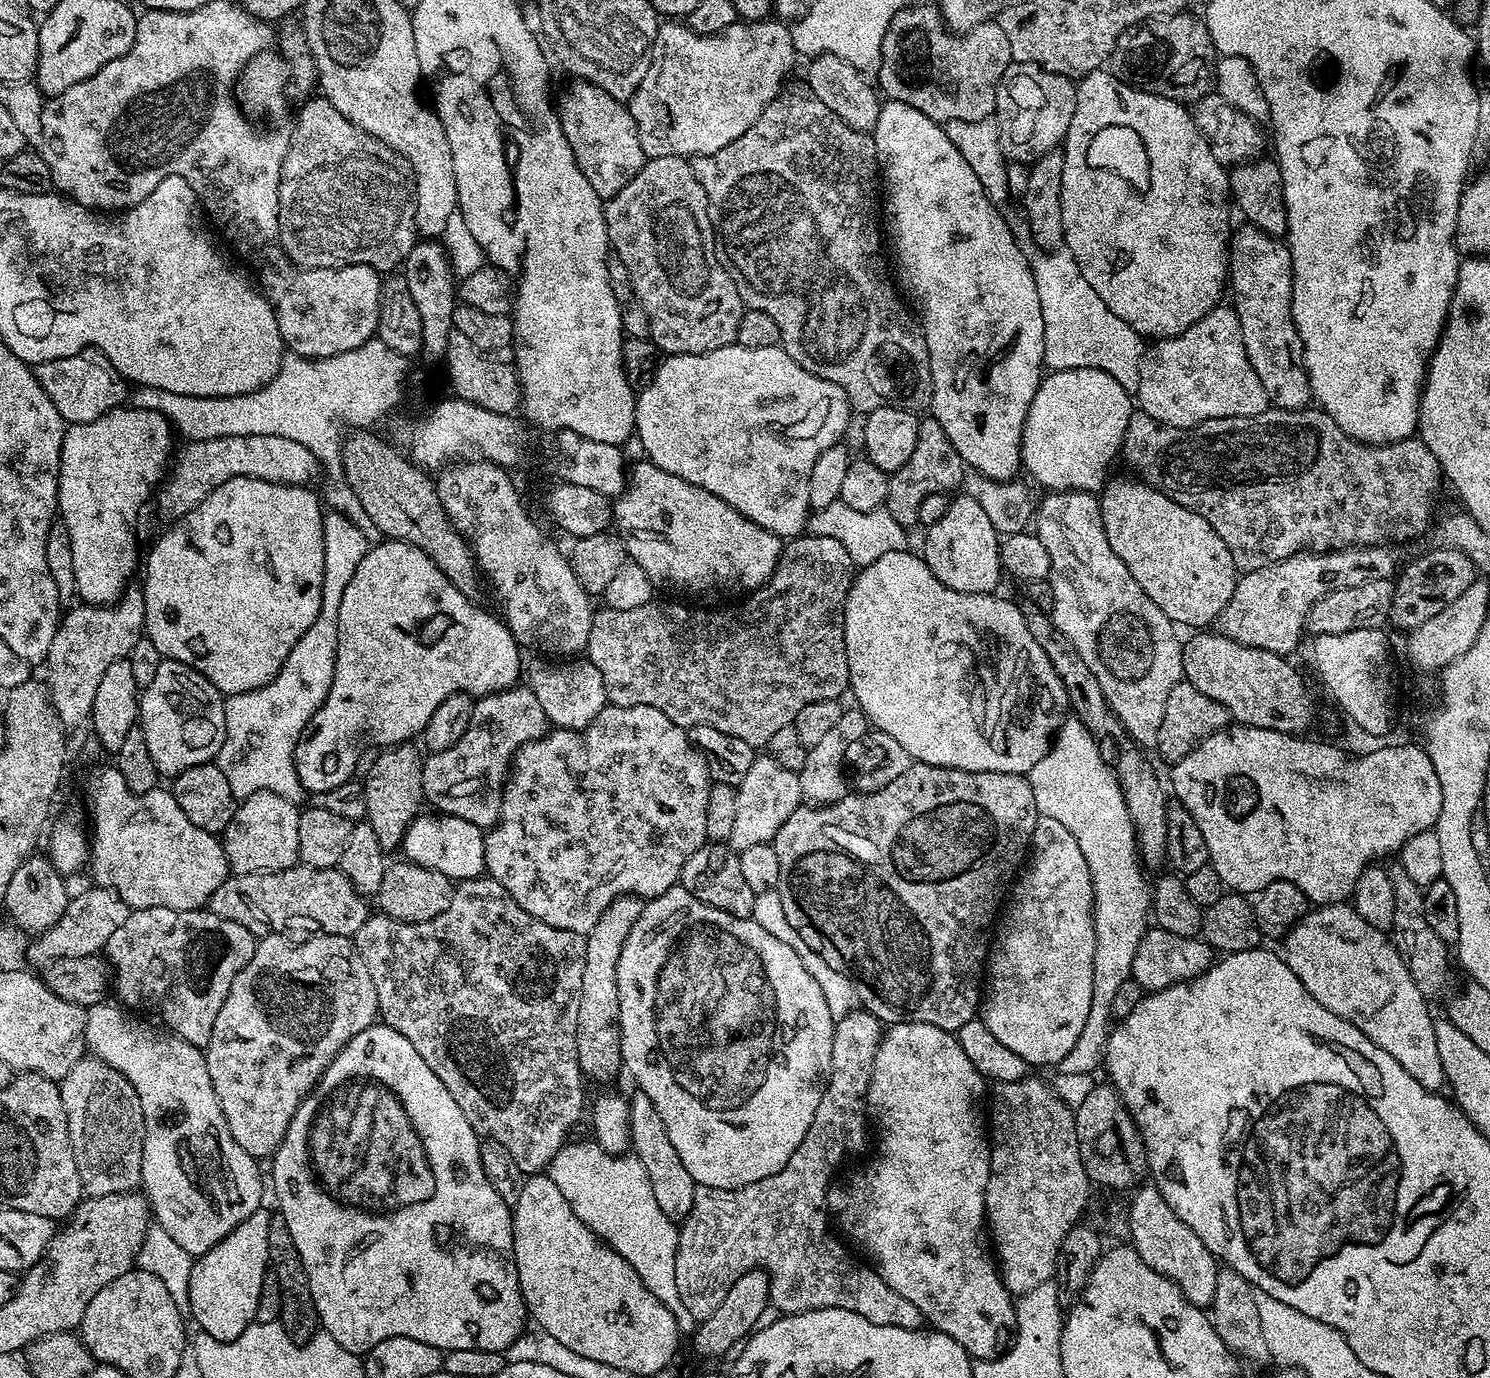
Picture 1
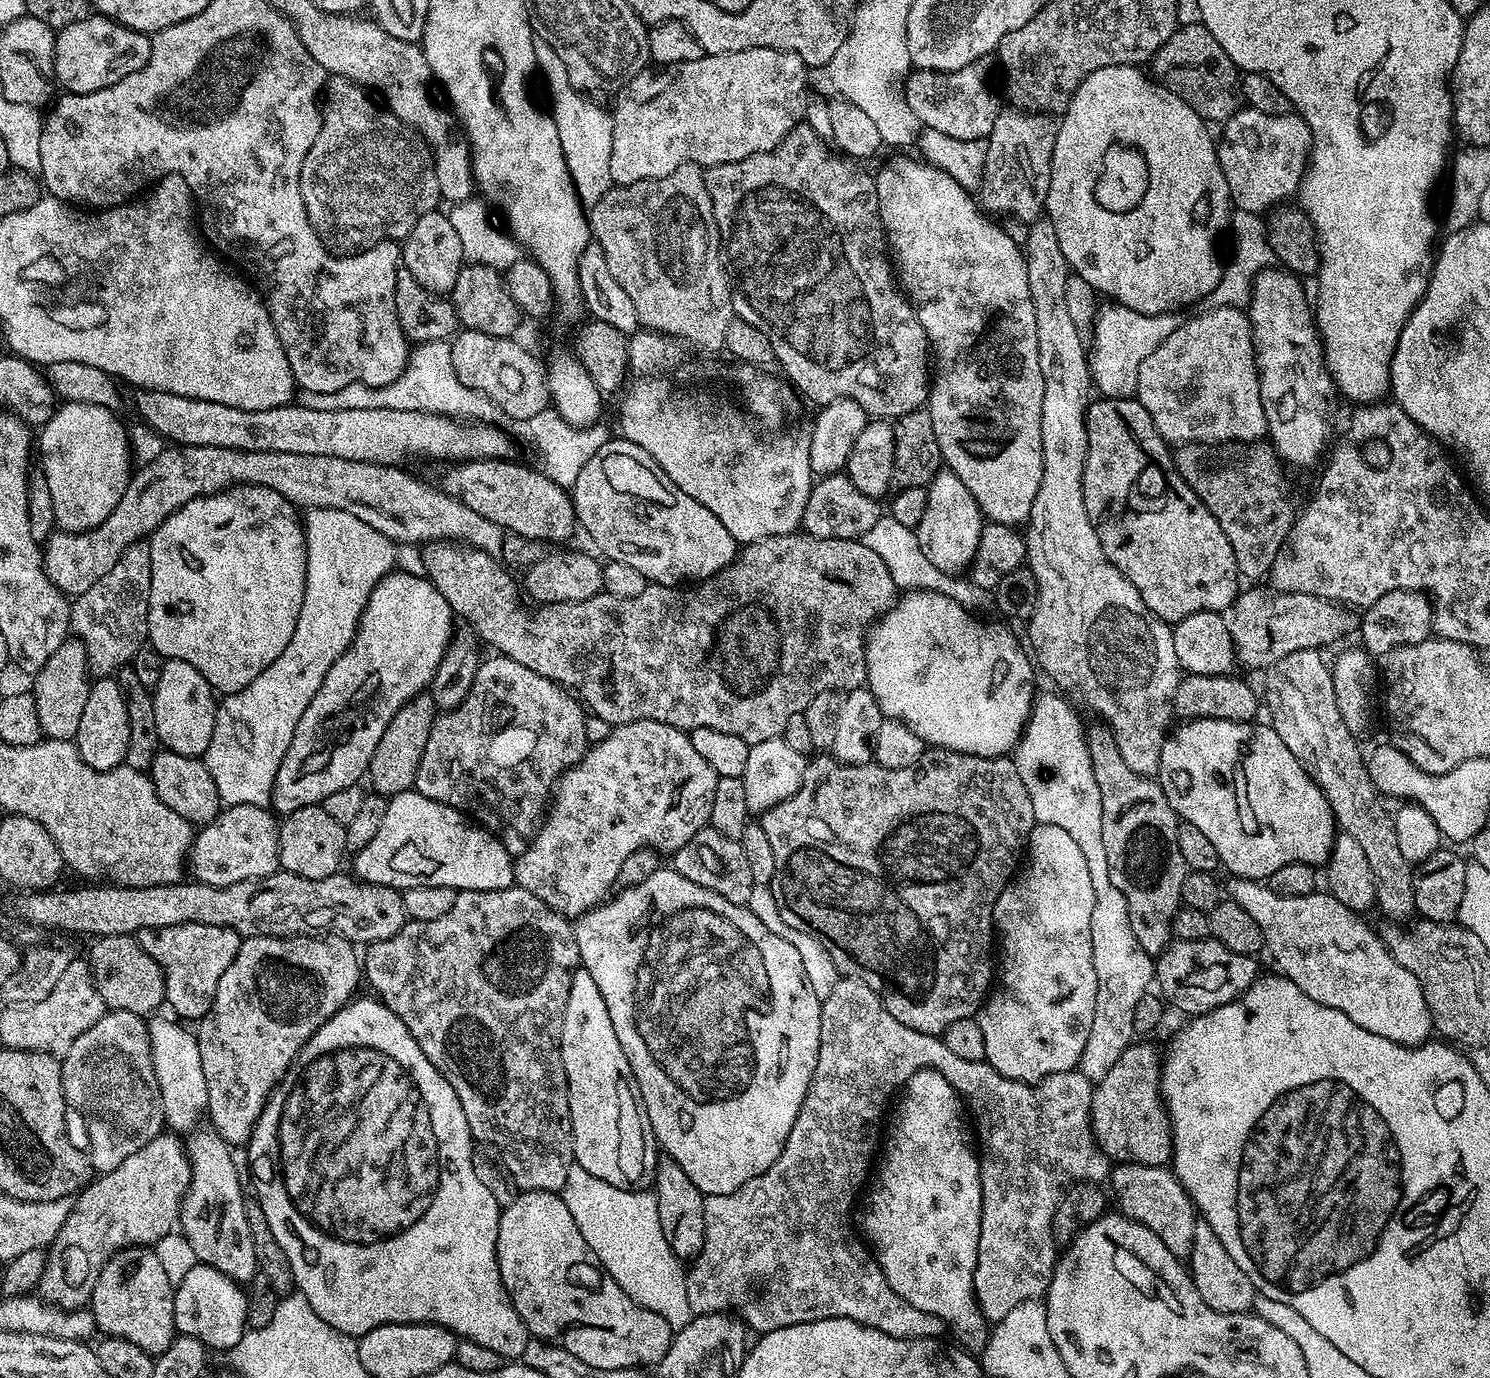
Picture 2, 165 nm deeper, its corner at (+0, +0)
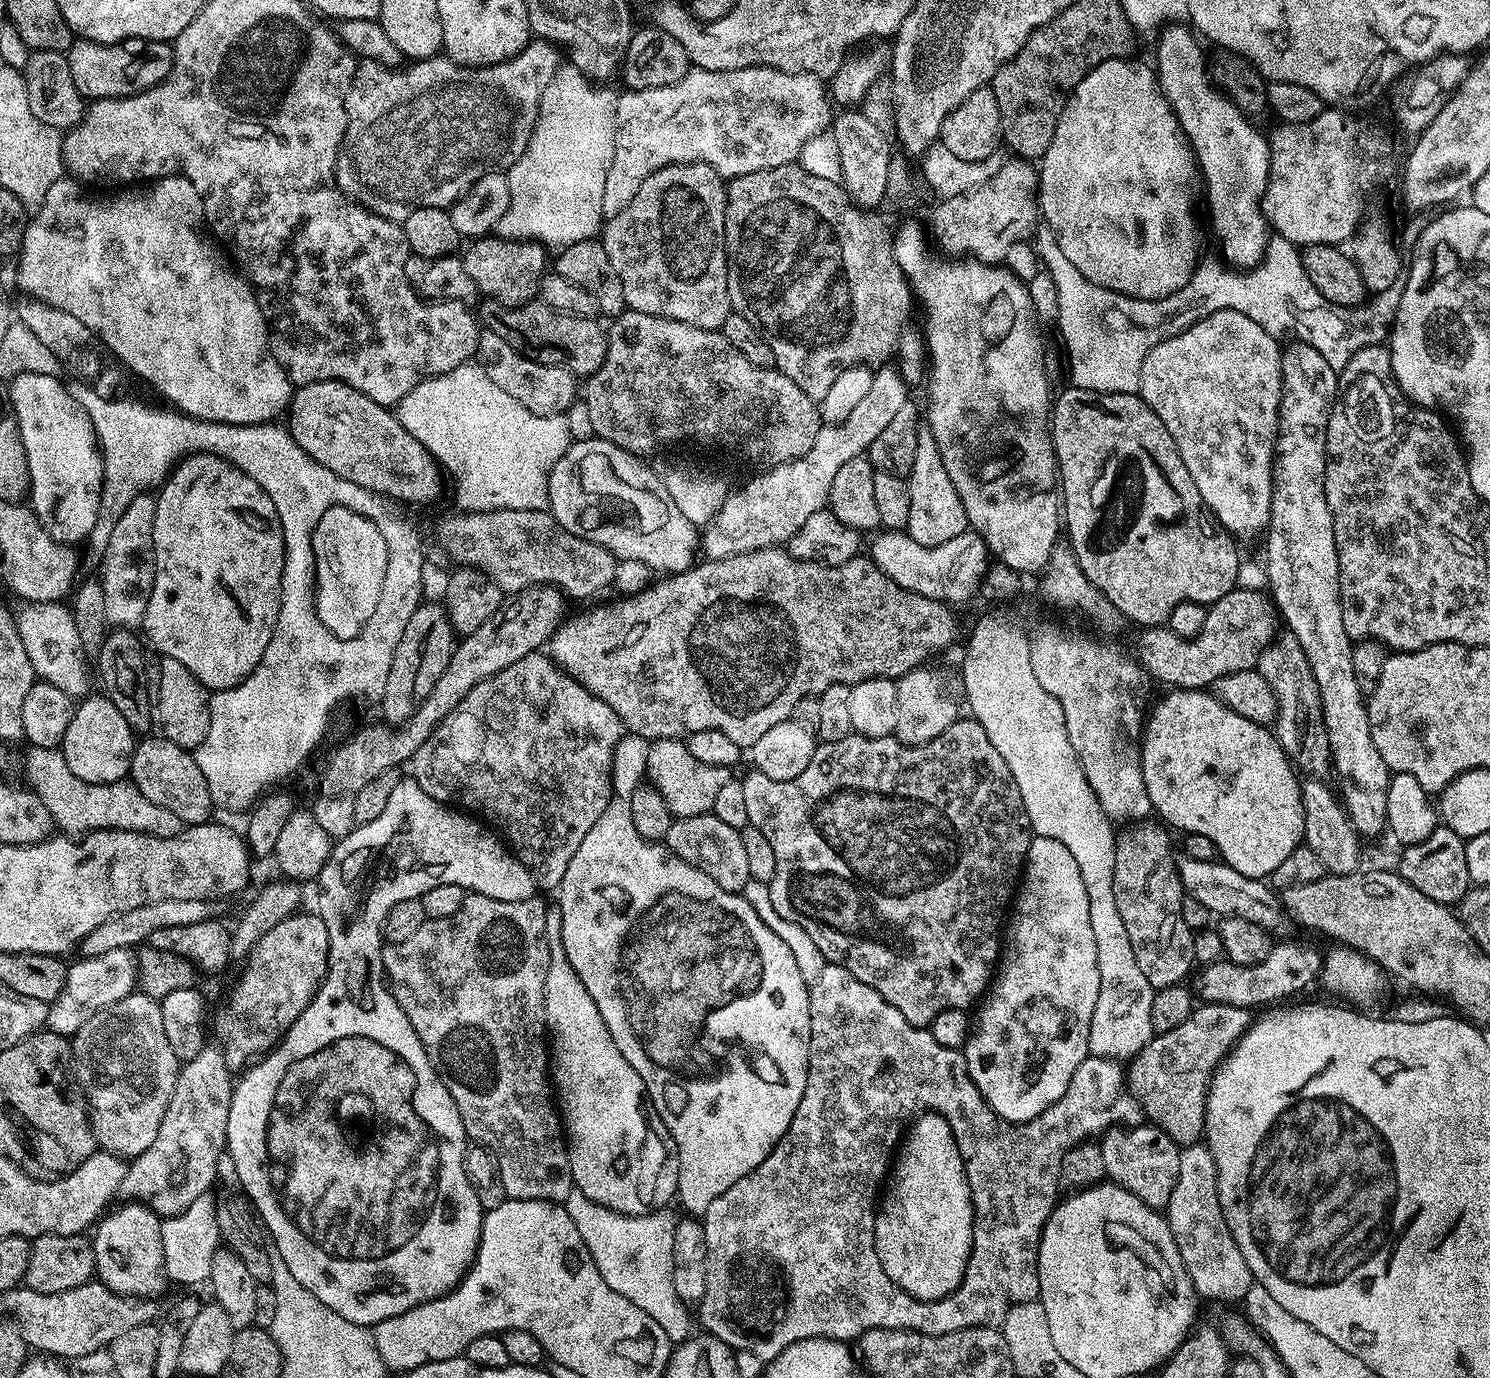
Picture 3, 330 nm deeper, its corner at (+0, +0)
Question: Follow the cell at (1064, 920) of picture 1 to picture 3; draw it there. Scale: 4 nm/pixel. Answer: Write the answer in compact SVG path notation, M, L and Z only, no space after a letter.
M1033 835L1030 846L1028 847L1028 858L1024 861L1022 869L1022 883L1019 885L1018 891L1014 896L1015 904L1014 911L1010 916L1010 924L1012 920L1012 933L1007 933L1006 943L1002 948L1002 955L998 961L998 971L995 973L994 979L983 997L982 1005L984 1009L980 1012L980 1029L973 1031L969 1035L967 1044L964 1045L962 1051L964 1053L964 1061L968 1067L968 1077L972 1079L972 1084L980 1091L980 1096L983 1098L985 1105L990 1109L993 1116L999 1116L1001 1121L1006 1124L1025 1124L1034 1118L1038 1118L1038 1114L1042 1114L1054 1102L1058 1102L1058 1098L1062 1098L1062 1094L1066 1094L1066 1086L1070 1085L1070 1078L1074 1076L1074 1070L1078 1070L1078 1066L1088 1053L1088 1039L1090 1038L1091 1019L1094 1015L1094 1006L1098 1002L1099 978L1098 978L1098 946L1094 946L1094 930L1090 930L1090 898L1086 898L1086 882L1082 882L1082 870L1078 870L1078 862L1074 862L1074 854L1070 854L1070 850L1066 850L1066 846L1062 846L1062 842L1058 842L1054 838L1046 838L1045 836Z

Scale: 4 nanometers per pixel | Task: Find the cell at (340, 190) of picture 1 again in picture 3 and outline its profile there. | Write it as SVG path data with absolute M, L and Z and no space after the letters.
M532 38L518 55L511 56L503 64L487 64L481 68L467 68L464 64L454 62L452 57L447 54L437 54L431 56L429 60L417 60L409 63L407 65L409 68L404 68L405 66L395 68L379 64L376 60L361 59L356 65L356 76L352 79L346 102L346 110L348 111L346 134L336 159L338 186L357 204L361 204L363 208L367 208L368 211L387 220L402 222L419 208L451 209L452 205L460 197L465 196L488 172L493 171L493 169L507 170L514 162L518 162L518 158L522 158L522 154L526 154L526 146L530 146L530 138L536 128L536 119L540 113L540 99L546 86L550 86L550 78L561 66L560 52L561 49L550 40Z

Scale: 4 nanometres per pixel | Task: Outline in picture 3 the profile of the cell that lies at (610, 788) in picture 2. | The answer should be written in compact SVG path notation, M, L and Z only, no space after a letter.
M683 739L653 740L648 749L646 776L665 799L673 817L702 816L711 813L714 797L718 795L718 790L722 790L722 786L726 786L730 772L727 768L698 762Z

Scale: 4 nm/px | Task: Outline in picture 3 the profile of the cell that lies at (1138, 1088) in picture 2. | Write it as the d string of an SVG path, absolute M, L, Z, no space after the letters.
M1201 1003L1193 1007L1182 1026L1154 1035L1127 1065L1127 1089L1139 1100L1143 1115L1180 1148L1201 1143L1212 1075L1248 1031L1253 1019L1253 1013L1246 1008Z

